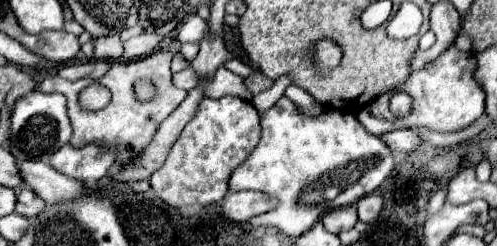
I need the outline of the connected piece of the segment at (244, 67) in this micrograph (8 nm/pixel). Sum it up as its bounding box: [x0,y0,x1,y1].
[223,58,253,78]

